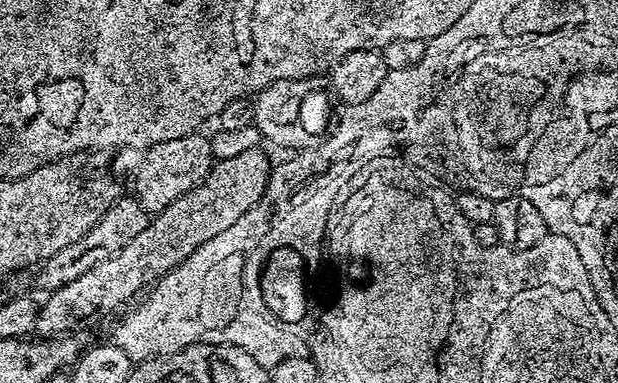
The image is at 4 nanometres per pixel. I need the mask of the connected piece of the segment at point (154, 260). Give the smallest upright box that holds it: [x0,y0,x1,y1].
[36,147,271,339]

